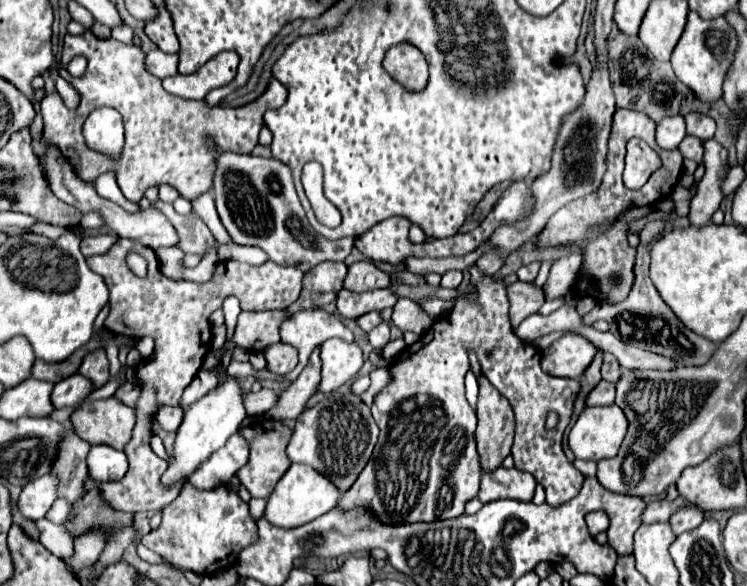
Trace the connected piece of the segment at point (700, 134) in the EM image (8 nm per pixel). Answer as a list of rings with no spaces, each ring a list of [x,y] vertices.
[[[690,112],[684,116],[686,120],[686,132],[690,136],[696,136],[700,140],[708,140],[714,136],[714,130],[716,130],[716,124],[710,116],[704,116],[704,114],[698,114],[698,112]]]

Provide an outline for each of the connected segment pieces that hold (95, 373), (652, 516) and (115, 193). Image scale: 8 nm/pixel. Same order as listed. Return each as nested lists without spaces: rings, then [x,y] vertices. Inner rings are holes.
[[[104,350],[90,352],[90,354],[84,358],[84,362],[82,362],[82,366],[80,366],[78,374],[86,376],[86,378],[88,378],[88,380],[94,384],[94,390],[102,388],[102,386],[104,386],[104,384],[110,380],[106,352],[104,352]]]
[[[676,498],[674,502],[668,502],[668,500],[652,500],[652,502],[646,504],[640,520],[642,520],[644,524],[650,524],[650,522],[668,522],[670,514],[672,514],[678,506],[684,506],[684,504],[686,504],[686,502],[680,500],[680,498]]]
[[[110,170],[110,172],[104,172],[100,174],[96,180],[94,180],[94,188],[96,192],[102,196],[102,198],[108,198],[112,202],[116,202],[118,206],[122,206],[126,212],[138,212],[140,210],[140,204],[138,202],[130,202],[124,198],[124,194],[120,192],[118,184],[116,184],[116,174]]]

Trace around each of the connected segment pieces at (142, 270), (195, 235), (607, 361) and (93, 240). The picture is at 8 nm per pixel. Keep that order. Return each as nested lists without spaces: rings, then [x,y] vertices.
[[[128,254],[128,256],[126,256],[126,264],[128,264],[128,268],[130,268],[136,276],[144,276],[144,274],[146,274],[146,260],[144,260],[142,256],[138,256],[138,254]]]
[[[160,198],[154,202],[154,206],[158,210],[162,210],[166,214],[166,218],[170,220],[170,224],[176,228],[178,238],[180,238],[178,248],[184,254],[200,254],[200,256],[204,256],[206,250],[216,244],[212,232],[208,232],[206,224],[196,214],[180,216],[180,214],[176,214],[176,210],[172,208],[170,202],[164,202]]]
[[[602,352],[602,354],[604,354],[602,378],[608,380],[608,382],[618,382],[618,378],[620,378],[620,364],[618,364],[618,360],[614,360],[614,356],[610,356],[608,352]]]
[[[100,234],[100,236],[88,236],[88,238],[82,238],[82,254],[84,256],[94,256],[94,254],[104,254],[110,250],[110,246],[116,242],[116,236],[110,236],[110,234]]]

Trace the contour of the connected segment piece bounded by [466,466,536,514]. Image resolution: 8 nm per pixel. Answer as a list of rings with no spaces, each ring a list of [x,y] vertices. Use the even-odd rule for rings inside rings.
[[[496,468],[492,472],[484,472],[480,480],[480,494],[466,504],[466,514],[476,514],[482,508],[482,502],[492,502],[500,498],[512,498],[530,502],[534,496],[536,480],[532,474],[520,472],[516,468]]]

